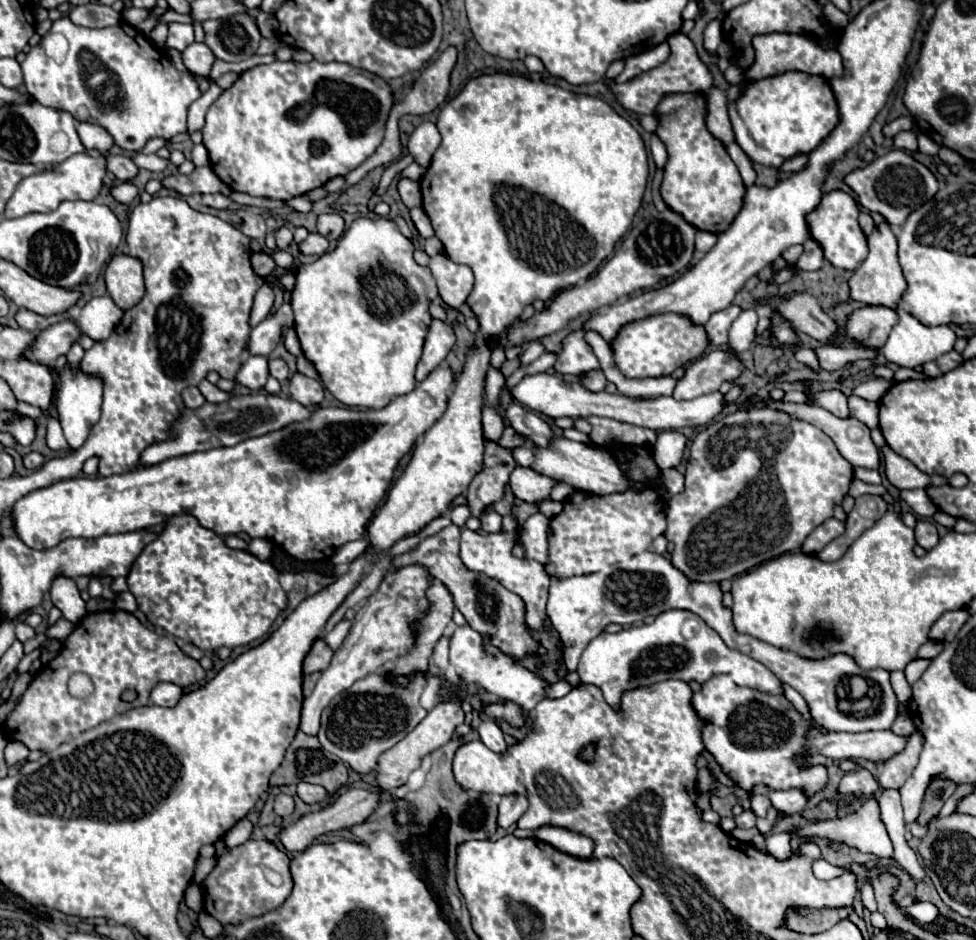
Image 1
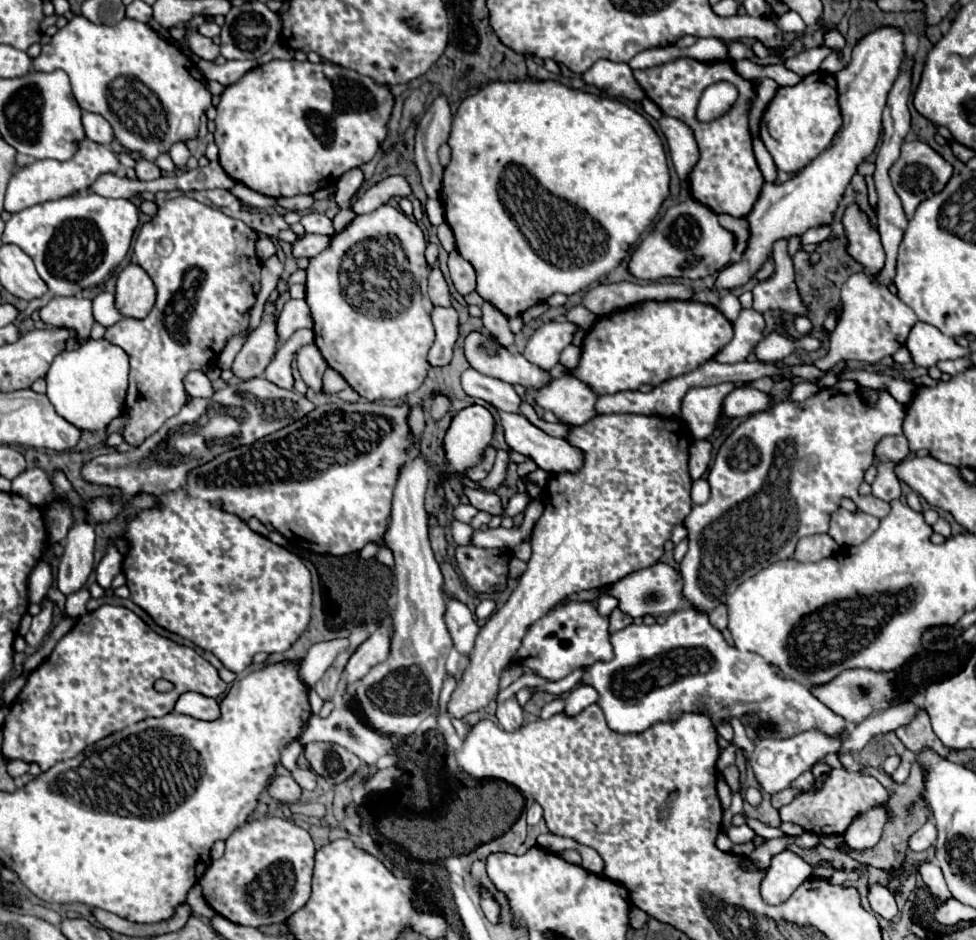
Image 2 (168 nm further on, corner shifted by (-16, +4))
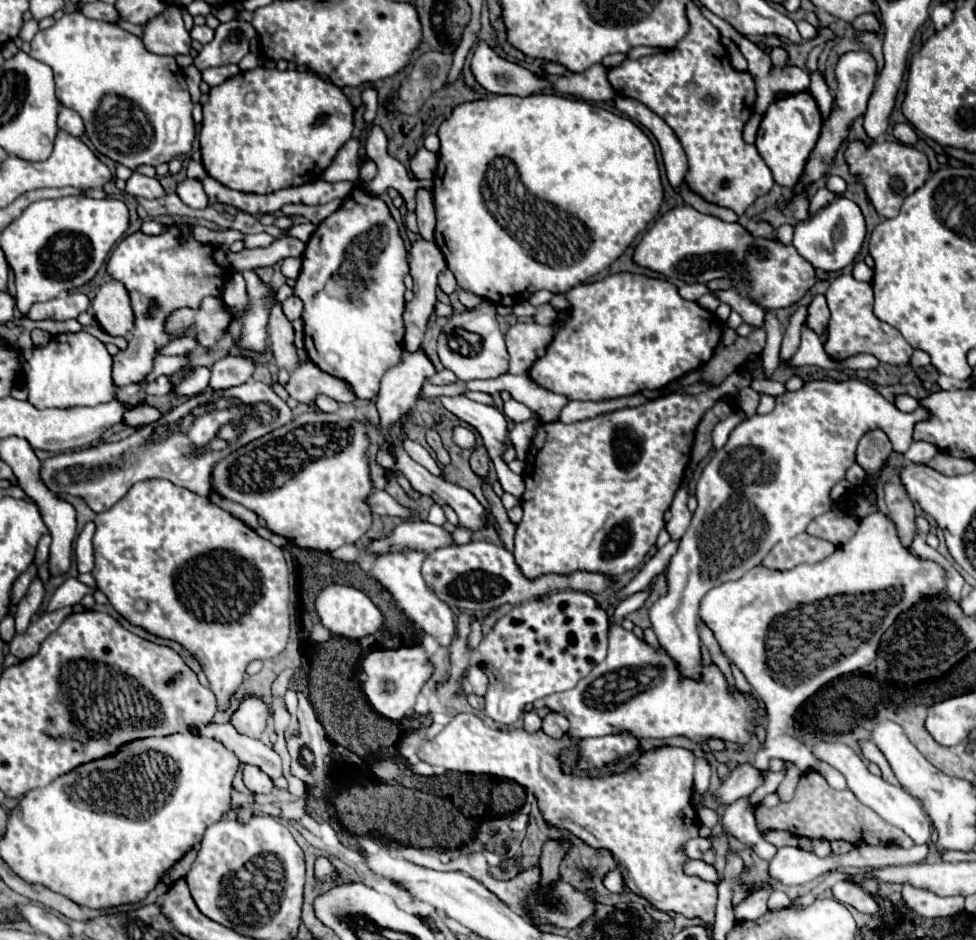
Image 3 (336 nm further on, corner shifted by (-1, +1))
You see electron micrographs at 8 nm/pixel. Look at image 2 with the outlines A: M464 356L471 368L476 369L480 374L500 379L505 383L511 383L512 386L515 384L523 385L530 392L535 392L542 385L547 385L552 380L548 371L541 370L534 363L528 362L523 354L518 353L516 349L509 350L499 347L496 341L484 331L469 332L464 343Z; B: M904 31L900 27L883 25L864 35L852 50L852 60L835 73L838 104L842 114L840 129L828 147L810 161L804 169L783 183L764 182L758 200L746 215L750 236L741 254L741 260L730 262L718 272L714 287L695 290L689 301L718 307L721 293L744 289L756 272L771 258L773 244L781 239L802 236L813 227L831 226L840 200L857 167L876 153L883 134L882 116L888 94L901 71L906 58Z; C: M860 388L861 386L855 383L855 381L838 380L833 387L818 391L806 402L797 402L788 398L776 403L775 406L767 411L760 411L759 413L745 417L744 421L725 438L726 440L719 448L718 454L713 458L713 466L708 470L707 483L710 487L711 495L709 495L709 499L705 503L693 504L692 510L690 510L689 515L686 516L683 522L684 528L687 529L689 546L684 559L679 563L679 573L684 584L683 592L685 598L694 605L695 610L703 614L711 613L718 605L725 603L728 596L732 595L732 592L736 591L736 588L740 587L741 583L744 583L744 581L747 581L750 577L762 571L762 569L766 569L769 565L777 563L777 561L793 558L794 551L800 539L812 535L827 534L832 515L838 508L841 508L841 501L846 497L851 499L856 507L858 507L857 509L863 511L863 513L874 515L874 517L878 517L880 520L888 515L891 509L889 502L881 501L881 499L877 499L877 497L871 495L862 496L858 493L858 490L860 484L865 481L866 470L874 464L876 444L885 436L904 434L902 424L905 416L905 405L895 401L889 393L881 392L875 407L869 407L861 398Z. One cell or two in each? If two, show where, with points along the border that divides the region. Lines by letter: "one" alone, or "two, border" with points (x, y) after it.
A: one
B: one
C: one

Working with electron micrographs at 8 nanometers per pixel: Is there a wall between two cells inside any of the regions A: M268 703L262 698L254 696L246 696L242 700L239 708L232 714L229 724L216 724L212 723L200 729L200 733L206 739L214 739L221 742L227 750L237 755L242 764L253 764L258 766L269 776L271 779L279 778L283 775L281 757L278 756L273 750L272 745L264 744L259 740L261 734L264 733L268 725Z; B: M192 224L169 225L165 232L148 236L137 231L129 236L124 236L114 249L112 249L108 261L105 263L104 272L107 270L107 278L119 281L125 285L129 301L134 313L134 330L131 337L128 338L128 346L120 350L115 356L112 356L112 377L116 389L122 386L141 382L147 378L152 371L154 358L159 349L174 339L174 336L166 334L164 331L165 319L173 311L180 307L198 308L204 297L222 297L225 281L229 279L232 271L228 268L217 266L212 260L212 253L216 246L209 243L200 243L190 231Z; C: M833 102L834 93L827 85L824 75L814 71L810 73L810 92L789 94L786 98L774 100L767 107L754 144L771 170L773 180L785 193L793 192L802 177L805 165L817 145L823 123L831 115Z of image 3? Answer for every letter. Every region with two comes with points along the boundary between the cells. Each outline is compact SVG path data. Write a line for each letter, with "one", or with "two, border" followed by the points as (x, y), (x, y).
A: two, border (230, 722), (241, 733), (258, 739)
B: one
C: two, border (810, 92), (816, 107), (823, 121)

